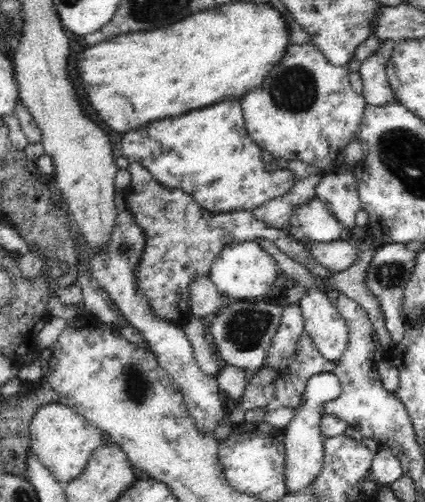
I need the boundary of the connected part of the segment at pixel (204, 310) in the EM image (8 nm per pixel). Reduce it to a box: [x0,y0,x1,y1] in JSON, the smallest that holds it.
[189,275,226,317]

